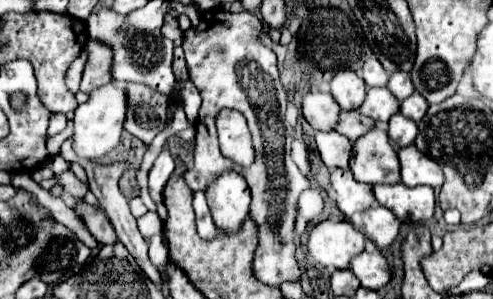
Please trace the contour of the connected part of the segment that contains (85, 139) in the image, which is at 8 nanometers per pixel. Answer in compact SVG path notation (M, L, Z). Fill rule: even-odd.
M111 83L91 91L89 101L79 105L73 117L73 151L77 153L77 157L89 161L101 161L119 145L125 121L125 107L127 107L125 91Z

